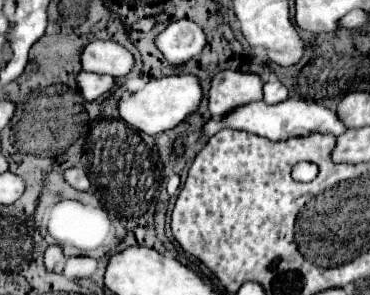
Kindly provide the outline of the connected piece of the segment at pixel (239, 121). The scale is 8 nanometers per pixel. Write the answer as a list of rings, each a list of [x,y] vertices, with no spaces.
[[[289,98],[289,100],[273,104],[273,106],[267,106],[265,102],[253,102],[253,104],[241,106],[233,112],[229,112],[223,120],[211,118],[209,122],[205,122],[203,134],[213,136],[221,128],[237,128],[237,130],[253,132],[257,136],[265,136],[269,140],[289,140],[289,138],[307,136],[307,134],[313,134],[313,132],[321,132],[321,134],[329,132],[329,134],[339,136],[347,130],[345,124],[339,120],[335,110],[329,110],[329,108],[325,108],[321,104],[315,104],[315,102],[305,102],[305,100],[295,100],[295,98]]]

